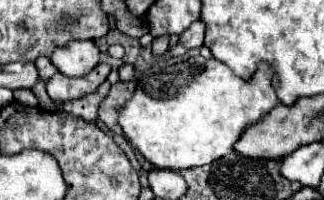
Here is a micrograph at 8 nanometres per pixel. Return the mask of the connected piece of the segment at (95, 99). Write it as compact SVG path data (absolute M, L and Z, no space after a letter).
M106 80L104 84L100 84L96 88L94 94L86 94L84 98L64 102L62 106L56 106L56 110L62 110L66 114L72 114L72 116L78 116L78 118L84 118L84 120L94 120L94 114L98 112L98 102L106 96L108 88L110 88L110 82Z

